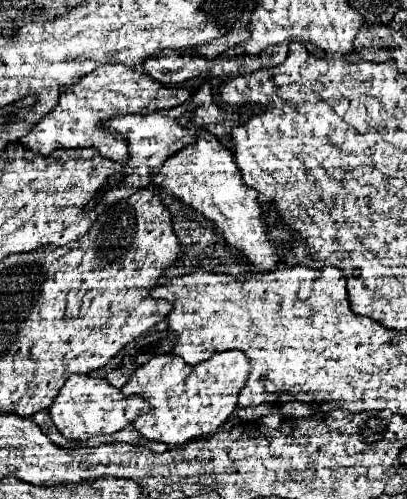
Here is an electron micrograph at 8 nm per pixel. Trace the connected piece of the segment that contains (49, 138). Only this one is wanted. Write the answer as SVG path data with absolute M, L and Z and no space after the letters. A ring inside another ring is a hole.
M103 65L99 67L99 71L81 77L79 83L65 87L59 95L59 103L49 113L45 113L45 117L41 117L41 121L33 125L33 129L25 137L21 137L21 145L41 155L49 155L51 151L63 147L95 147L101 155L119 163L127 163L127 143L121 135L111 135L109 131L101 129L101 123L115 115L146 115L161 109L173 109L177 105L183 105L187 99L191 99L191 91L177 87L161 89L161 84L141 73L141 69L129 69L125 65ZM171 89L175 89L177 95L163 97Z

